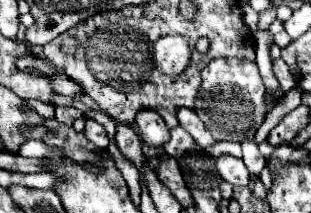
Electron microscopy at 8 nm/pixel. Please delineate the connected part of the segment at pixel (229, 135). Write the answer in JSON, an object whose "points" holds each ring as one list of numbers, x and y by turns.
{"points":[[214,59,202,69,202,83,196,97,196,115,212,129,216,141,242,141,252,137,264,123,266,85,258,73,256,61,250,59]]}

